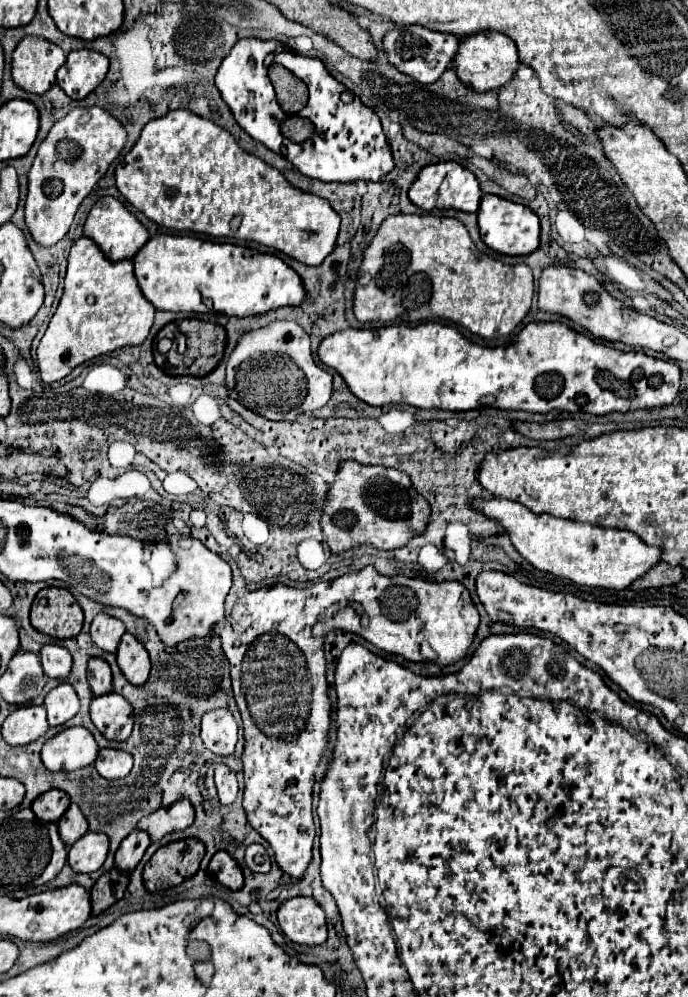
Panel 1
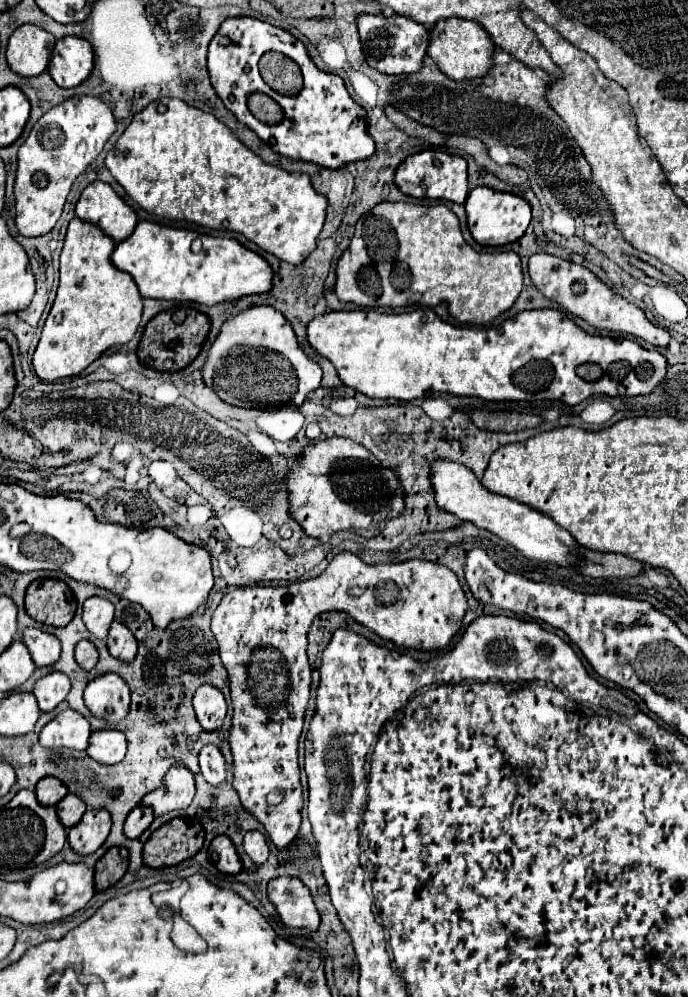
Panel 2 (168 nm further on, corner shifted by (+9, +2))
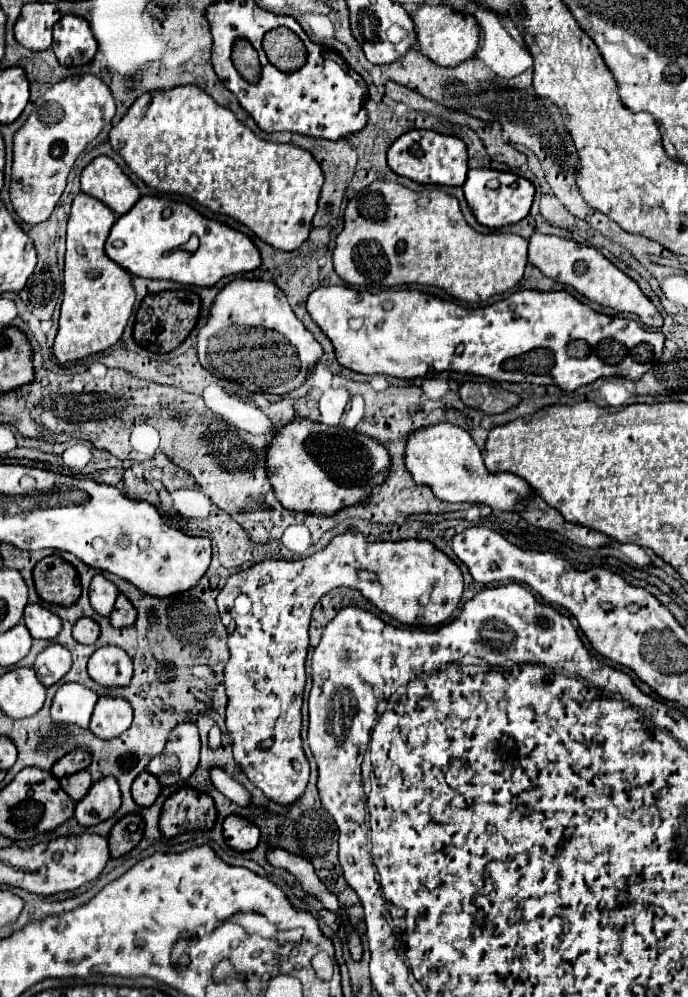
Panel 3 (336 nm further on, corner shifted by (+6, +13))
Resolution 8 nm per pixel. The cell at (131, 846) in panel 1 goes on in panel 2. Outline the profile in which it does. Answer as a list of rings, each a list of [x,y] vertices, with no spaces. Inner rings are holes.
[[[136,806],[124,822],[124,836],[126,838],[138,838],[152,824],[152,820],[154,820],[154,814],[152,814],[150,808]]]

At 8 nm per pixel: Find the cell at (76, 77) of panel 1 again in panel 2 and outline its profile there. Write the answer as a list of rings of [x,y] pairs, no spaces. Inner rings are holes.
[[[66,36],[56,42],[48,72],[60,88],[80,86],[94,68],[92,46],[76,36]]]

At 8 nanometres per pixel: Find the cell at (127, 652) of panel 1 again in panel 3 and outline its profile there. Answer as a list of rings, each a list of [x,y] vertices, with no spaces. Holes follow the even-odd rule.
[[[119,593],[117,601],[115,601],[115,609],[111,613],[111,625],[113,627],[129,627],[135,623],[135,617],[137,617],[137,611],[133,607],[133,603],[127,599],[127,595]]]

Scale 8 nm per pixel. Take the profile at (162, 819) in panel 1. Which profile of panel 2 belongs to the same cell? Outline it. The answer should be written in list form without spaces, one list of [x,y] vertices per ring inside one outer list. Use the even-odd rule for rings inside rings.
[[[172,766],[164,776],[160,788],[144,796],[142,804],[152,808],[154,816],[168,814],[172,810],[184,810],[194,798],[194,774],[184,766]]]

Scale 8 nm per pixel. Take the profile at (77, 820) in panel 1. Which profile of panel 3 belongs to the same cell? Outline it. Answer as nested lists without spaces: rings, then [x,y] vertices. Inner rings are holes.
[[[87,769],[79,771],[79,773],[73,773],[71,777],[63,777],[59,779],[61,781],[61,787],[63,791],[67,791],[67,795],[73,799],[73,801],[79,801],[83,795],[87,795],[87,791],[91,789],[93,785],[93,779],[91,779],[91,773]]]

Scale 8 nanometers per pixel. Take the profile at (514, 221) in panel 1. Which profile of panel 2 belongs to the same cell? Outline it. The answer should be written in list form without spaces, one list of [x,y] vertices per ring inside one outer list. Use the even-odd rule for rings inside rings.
[[[486,186],[474,188],[468,194],[464,208],[468,214],[468,228],[480,246],[504,246],[518,242],[530,224],[530,206],[526,200],[516,194],[496,192]]]

